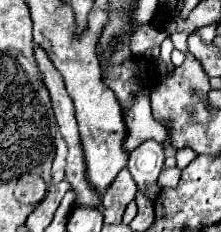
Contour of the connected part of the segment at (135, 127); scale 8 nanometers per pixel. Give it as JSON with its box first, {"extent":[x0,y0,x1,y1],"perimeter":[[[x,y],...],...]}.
{"extent":[125,95,165,151],"perimeter":[[[143,95],[143,99],[139,99],[139,103],[135,103],[135,107],[125,115],[125,123],[127,123],[129,151],[139,147],[147,139],[155,139],[157,143],[163,143],[165,127],[153,119],[151,107],[149,107],[149,95]]]}

